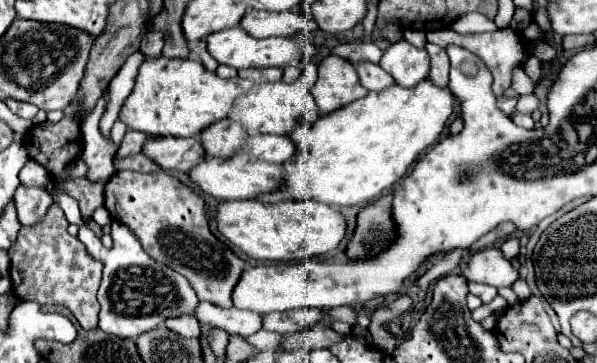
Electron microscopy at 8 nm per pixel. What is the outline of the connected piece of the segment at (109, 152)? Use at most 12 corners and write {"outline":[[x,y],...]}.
{"outline":[[107,89],[81,124],[91,181],[107,181],[117,145],[99,129]]}

